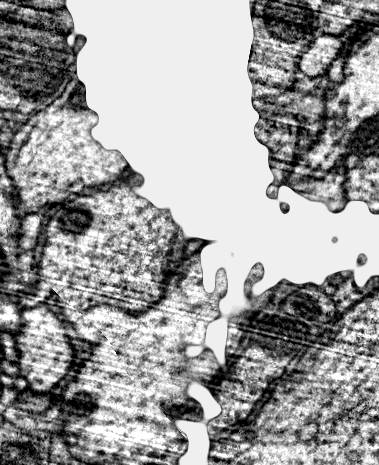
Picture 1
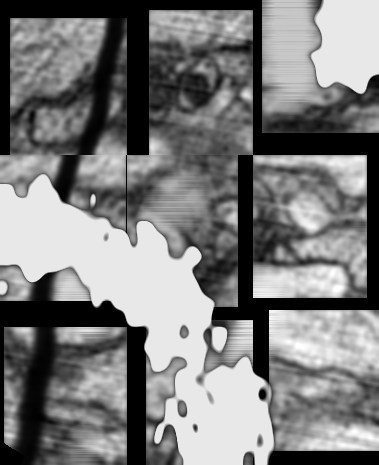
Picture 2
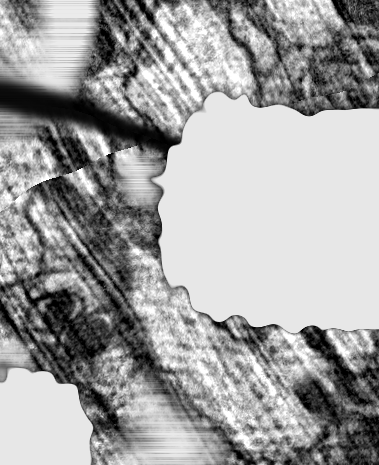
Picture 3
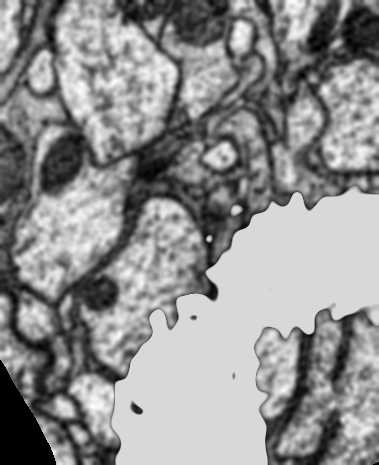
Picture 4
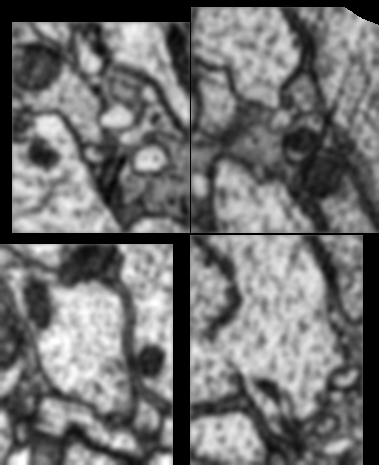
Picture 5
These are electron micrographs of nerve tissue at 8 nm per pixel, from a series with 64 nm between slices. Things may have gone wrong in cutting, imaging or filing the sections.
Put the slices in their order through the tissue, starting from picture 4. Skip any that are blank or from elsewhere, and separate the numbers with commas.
4, 1, 5, 2, 3

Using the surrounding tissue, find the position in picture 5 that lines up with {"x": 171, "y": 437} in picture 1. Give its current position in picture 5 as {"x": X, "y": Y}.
{"x": 326, "y": 316}

